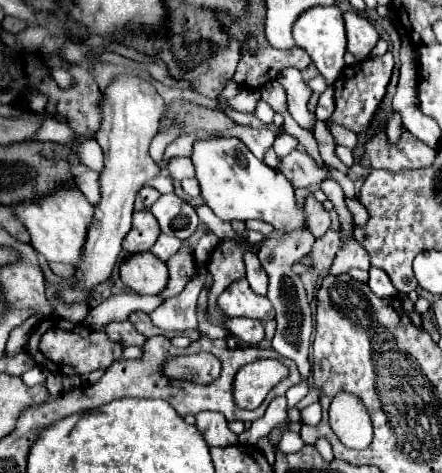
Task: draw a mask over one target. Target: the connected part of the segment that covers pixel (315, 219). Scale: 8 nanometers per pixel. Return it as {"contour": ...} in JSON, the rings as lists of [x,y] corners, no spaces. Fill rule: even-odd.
{"contour":[[[309,194],[305,198],[305,212],[307,212],[307,220],[309,220],[309,230],[315,238],[323,236],[329,226],[331,226],[331,214],[323,208],[321,202],[315,200],[313,194]]]}

